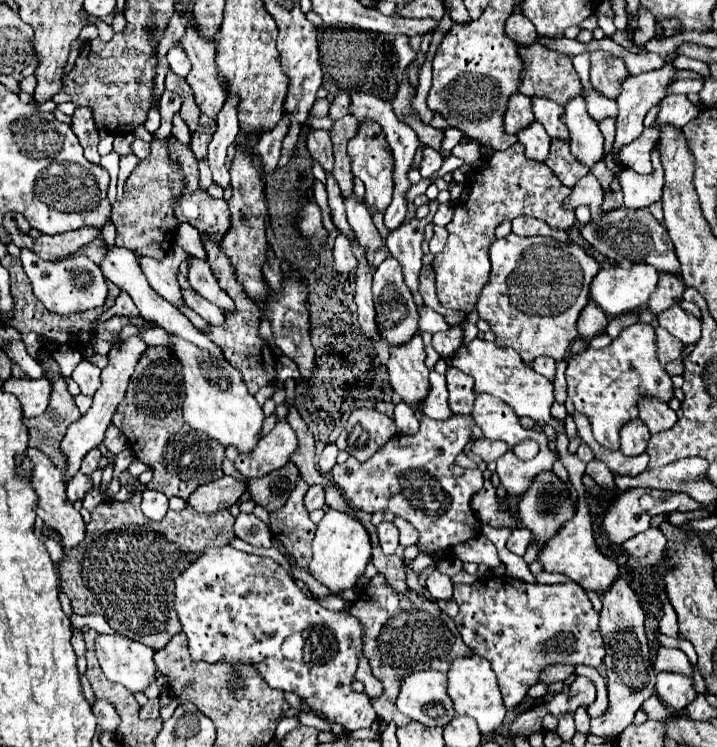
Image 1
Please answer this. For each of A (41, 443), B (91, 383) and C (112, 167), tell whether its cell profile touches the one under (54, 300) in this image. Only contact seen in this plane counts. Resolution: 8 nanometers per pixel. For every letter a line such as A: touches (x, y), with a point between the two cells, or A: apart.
A: apart
B: apart
C: apart

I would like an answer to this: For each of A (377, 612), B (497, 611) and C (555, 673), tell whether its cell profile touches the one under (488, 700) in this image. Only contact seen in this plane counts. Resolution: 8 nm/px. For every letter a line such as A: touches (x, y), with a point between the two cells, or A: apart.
A: touches (455, 660)
B: touches (496, 677)
C: apart

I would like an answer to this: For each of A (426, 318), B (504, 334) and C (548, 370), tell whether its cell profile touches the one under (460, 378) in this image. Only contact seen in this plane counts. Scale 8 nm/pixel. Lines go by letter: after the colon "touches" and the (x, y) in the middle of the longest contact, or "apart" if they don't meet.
A: apart
B: apart
C: apart

